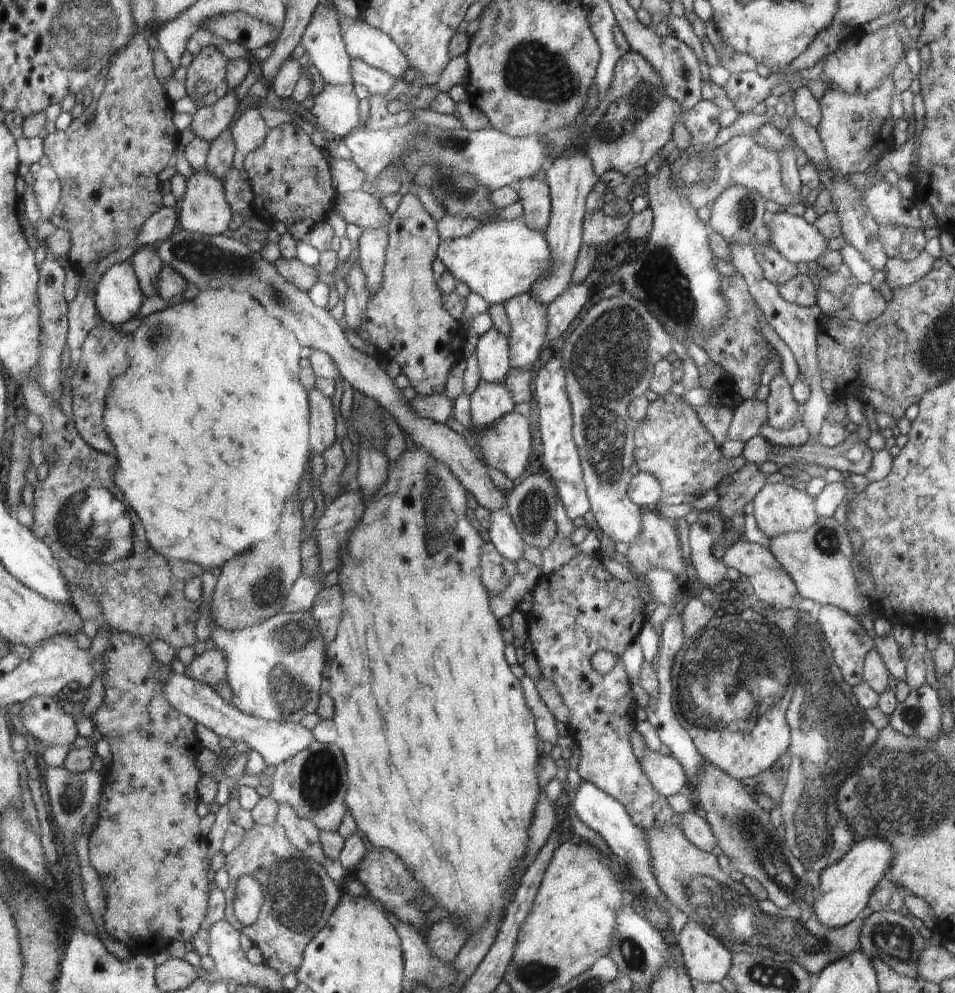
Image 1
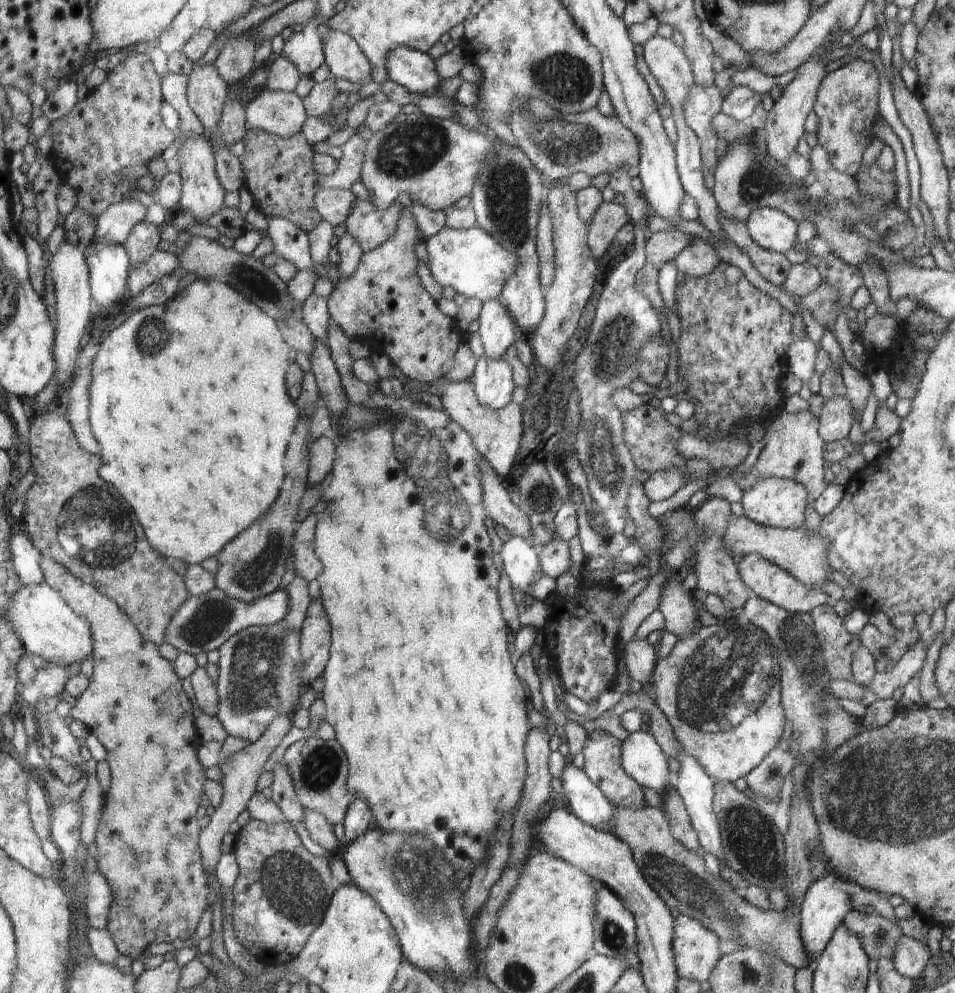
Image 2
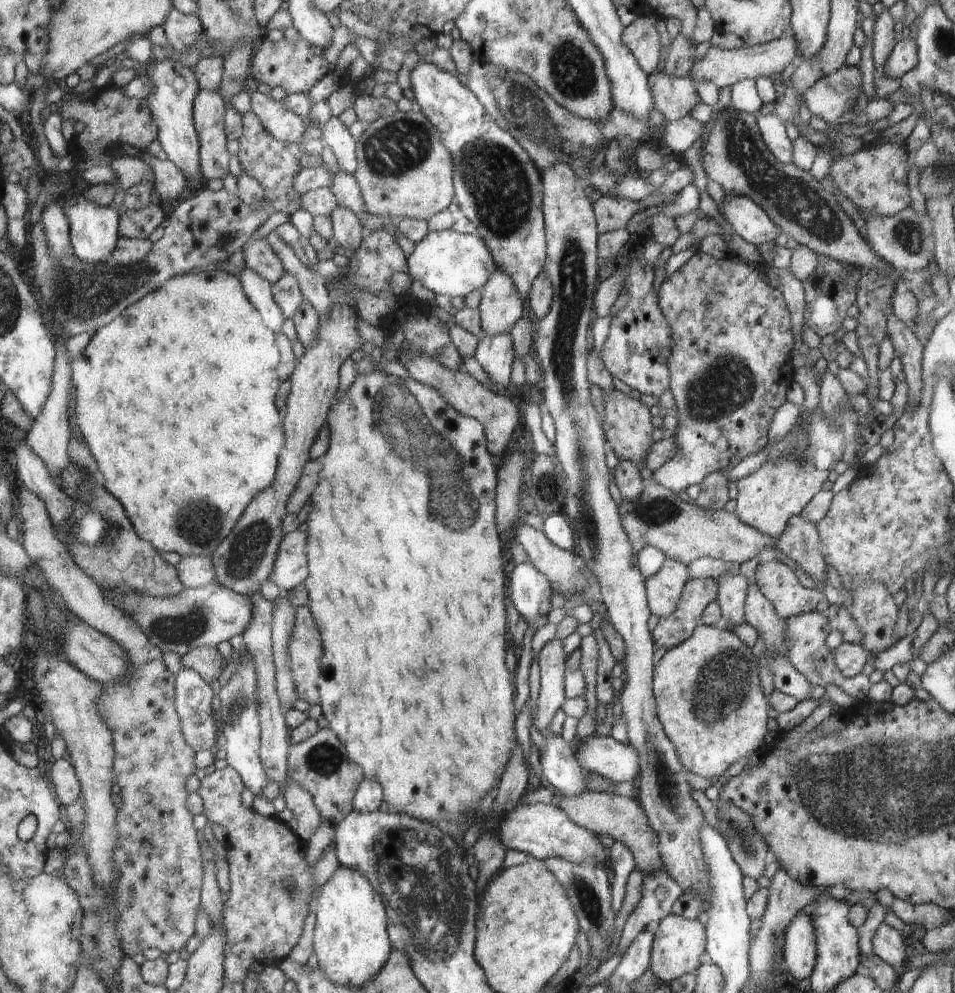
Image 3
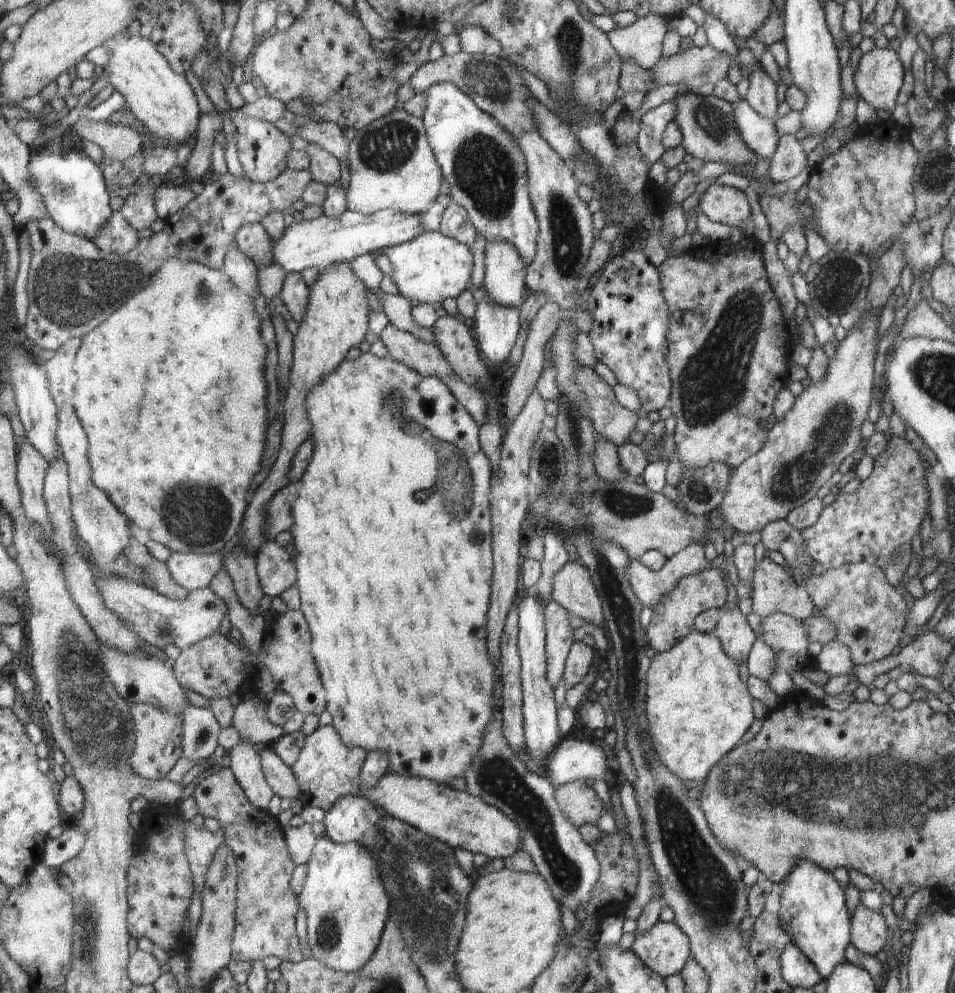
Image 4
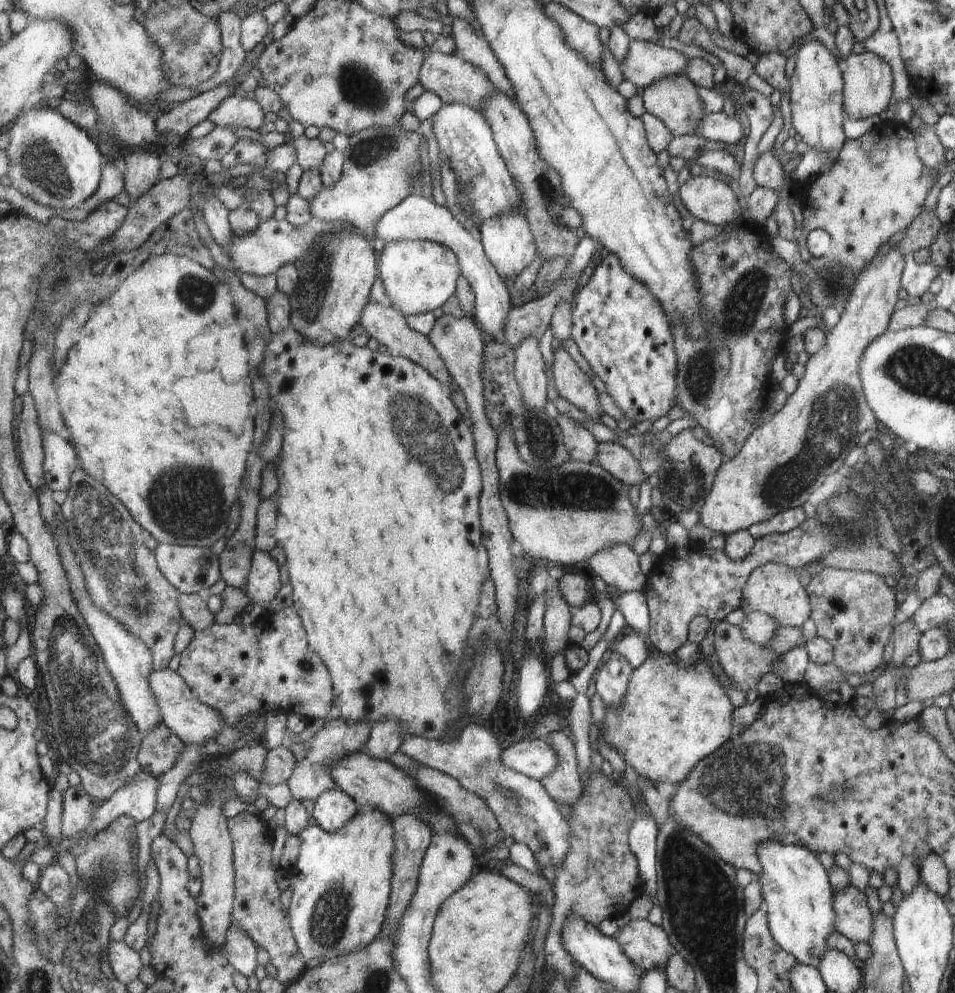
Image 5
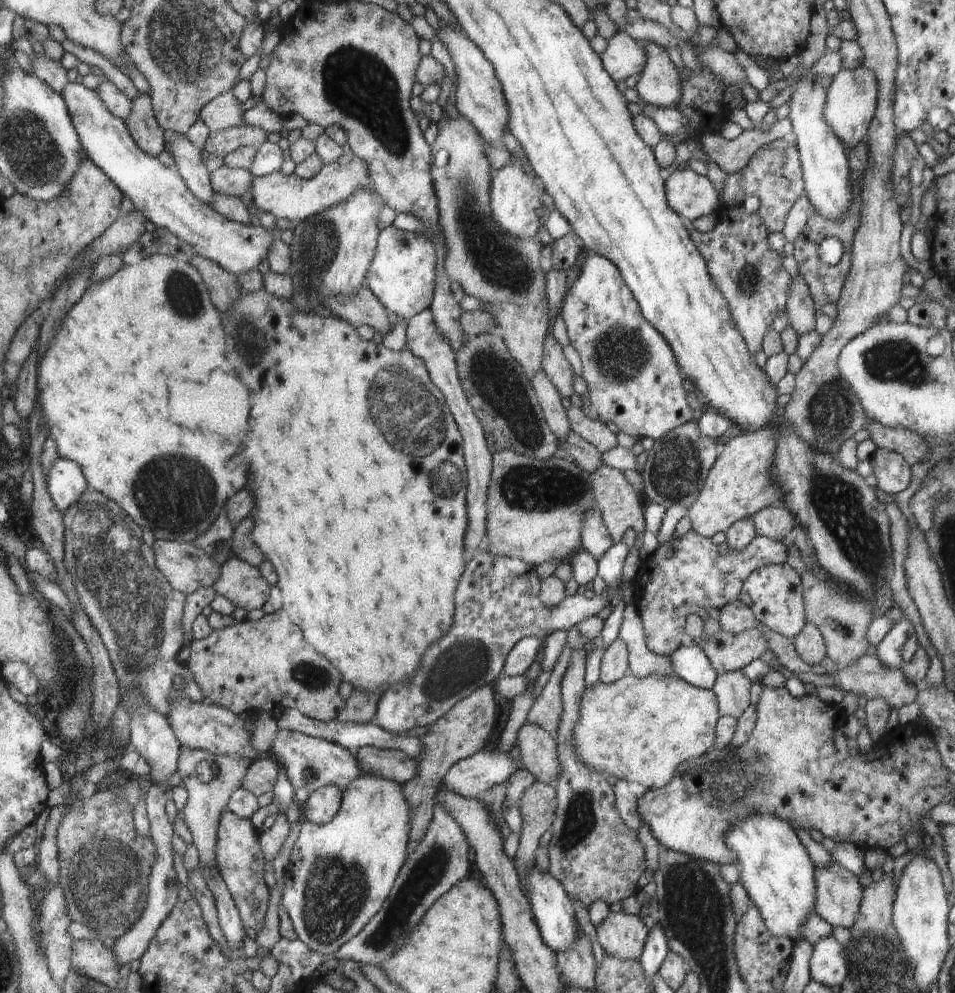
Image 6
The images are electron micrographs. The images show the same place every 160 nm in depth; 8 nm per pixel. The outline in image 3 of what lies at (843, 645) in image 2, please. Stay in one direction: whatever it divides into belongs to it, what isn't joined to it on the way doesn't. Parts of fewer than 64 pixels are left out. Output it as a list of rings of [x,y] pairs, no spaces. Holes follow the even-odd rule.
[[[802,613],[796,617],[786,619],[788,622],[789,653],[787,659],[795,666],[796,670],[803,674],[812,686],[826,686],[836,684],[850,690],[850,680],[846,678],[836,666],[833,650],[826,647],[826,636],[829,634],[829,624],[823,613]]]

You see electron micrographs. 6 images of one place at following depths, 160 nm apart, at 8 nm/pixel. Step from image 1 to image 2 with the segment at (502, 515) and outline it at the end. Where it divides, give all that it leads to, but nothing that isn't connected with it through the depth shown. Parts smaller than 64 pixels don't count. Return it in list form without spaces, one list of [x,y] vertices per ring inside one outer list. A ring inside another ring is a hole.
[[[511,534],[497,556],[502,570],[510,577],[512,587],[518,588],[522,594],[530,594],[534,601],[545,601],[555,594],[556,579],[549,578],[542,573],[538,551],[524,538]]]

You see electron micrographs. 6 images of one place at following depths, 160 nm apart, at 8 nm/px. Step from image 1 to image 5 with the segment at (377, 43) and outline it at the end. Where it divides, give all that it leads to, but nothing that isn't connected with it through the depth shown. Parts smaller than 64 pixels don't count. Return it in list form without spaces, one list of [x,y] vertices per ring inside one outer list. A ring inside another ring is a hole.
[[[462,103],[444,105],[434,116],[434,134],[440,153],[448,157],[458,188],[473,202],[479,220],[505,216],[520,205],[520,194],[512,182],[513,175],[497,149],[488,119],[474,107]]]

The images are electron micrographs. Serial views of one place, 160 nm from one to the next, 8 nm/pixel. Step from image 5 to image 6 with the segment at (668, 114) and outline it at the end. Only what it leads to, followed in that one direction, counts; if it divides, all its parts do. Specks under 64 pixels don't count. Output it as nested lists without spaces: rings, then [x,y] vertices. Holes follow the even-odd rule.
[[[642,41],[645,63],[635,86],[640,100],[657,107],[676,106],[682,98],[682,76],[662,45]]]

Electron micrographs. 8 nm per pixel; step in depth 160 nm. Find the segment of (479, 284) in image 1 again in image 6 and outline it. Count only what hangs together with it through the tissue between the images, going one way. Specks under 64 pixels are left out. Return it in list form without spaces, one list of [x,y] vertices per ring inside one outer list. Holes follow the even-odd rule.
[[[392,224],[381,230],[366,284],[386,310],[410,320],[432,306],[438,287],[438,260],[436,248],[424,235],[403,231]]]

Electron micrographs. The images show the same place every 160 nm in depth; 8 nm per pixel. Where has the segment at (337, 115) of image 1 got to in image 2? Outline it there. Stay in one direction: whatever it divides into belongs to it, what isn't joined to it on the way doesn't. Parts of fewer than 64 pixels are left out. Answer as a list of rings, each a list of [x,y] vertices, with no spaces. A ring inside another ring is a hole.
[[[330,77],[329,80],[316,83],[310,90],[310,94],[302,99],[307,117],[328,120],[332,117],[332,106],[334,99],[340,94],[336,87],[335,79]]]

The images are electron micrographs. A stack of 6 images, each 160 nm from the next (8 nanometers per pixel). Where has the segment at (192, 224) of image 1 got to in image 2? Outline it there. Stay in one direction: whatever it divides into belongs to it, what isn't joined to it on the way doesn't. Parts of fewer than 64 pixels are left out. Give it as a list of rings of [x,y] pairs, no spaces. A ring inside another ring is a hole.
[[[204,136],[190,138],[180,150],[180,156],[184,156],[184,170],[180,173],[184,182],[181,207],[184,212],[190,212],[203,221],[209,221],[226,208],[224,201],[227,191],[218,175],[216,155],[212,141]]]

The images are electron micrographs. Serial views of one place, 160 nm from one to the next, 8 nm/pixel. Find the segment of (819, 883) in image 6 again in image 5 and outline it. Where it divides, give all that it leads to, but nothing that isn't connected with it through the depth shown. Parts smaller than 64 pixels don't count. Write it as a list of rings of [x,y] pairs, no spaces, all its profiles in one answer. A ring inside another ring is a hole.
[[[854,885],[834,891],[836,930],[855,945],[868,942],[872,934],[873,912],[868,907],[866,895]]]

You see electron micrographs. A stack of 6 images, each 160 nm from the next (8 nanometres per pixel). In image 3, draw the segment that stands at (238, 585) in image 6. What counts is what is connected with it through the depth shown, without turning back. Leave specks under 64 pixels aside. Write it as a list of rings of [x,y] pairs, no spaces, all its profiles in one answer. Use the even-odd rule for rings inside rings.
[[[300,530],[290,531],[280,546],[271,581],[283,592],[290,592],[304,583],[308,576],[308,558],[306,558],[306,534]]]

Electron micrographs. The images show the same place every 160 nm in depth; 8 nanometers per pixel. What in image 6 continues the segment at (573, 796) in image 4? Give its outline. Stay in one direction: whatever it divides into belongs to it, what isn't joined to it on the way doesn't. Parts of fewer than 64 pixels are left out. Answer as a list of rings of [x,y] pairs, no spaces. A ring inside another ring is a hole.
[[[528,720],[520,727],[517,734],[517,745],[520,748],[523,768],[528,769],[536,780],[541,780],[545,783],[548,783],[554,777],[557,779],[562,774],[556,737],[553,738],[554,735],[549,731]]]

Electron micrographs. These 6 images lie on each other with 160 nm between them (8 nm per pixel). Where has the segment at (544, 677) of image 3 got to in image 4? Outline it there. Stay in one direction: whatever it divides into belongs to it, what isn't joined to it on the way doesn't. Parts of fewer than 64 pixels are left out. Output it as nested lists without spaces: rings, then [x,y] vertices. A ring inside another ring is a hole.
[[[550,601],[544,608],[545,655],[547,677],[554,688],[563,678],[565,662],[574,644],[575,630],[570,627],[571,614],[556,601]]]

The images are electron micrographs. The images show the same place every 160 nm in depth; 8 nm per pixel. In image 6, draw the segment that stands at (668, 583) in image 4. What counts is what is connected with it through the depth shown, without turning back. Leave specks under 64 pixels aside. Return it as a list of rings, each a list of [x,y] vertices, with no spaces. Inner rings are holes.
[[[594,505],[584,516],[581,548],[586,549],[598,562],[613,544],[607,526],[601,517],[600,509]]]

